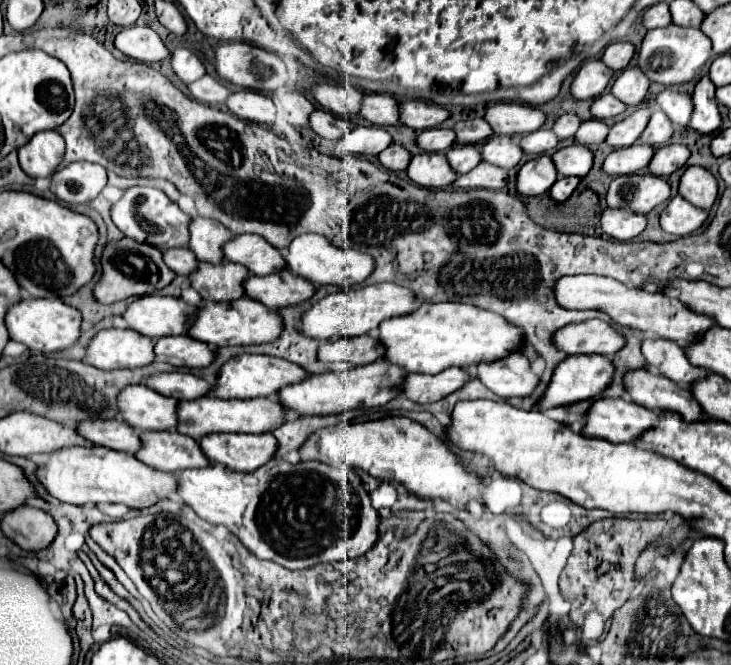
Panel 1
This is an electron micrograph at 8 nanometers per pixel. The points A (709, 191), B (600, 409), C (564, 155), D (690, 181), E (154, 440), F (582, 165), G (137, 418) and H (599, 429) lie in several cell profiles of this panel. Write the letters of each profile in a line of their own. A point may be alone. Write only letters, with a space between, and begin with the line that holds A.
A D
B H
C F
E
G

